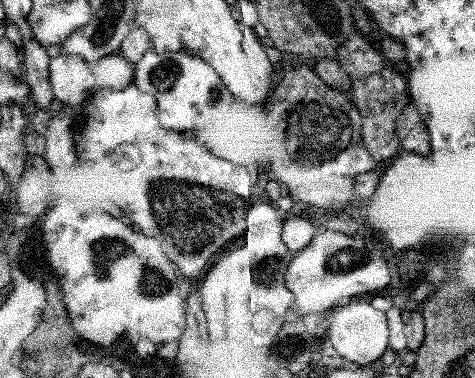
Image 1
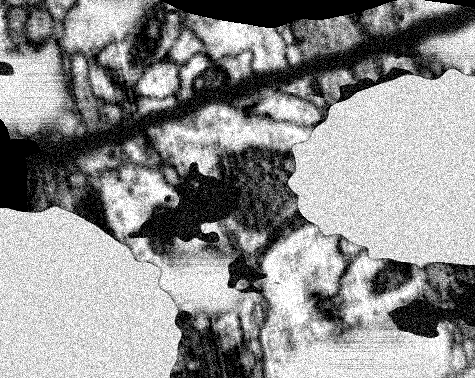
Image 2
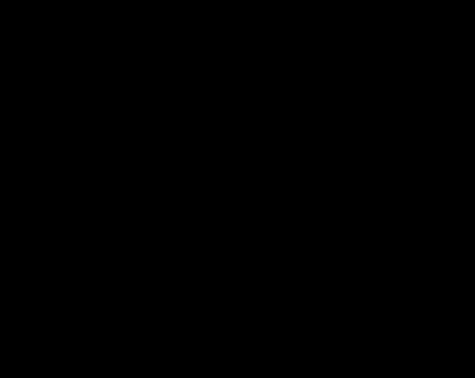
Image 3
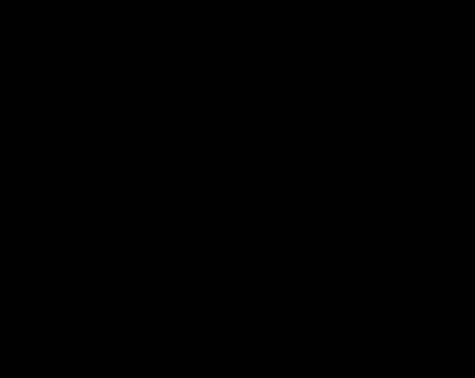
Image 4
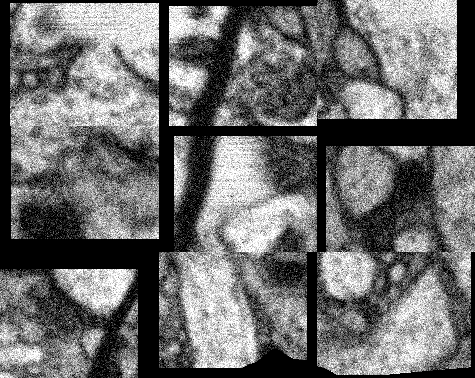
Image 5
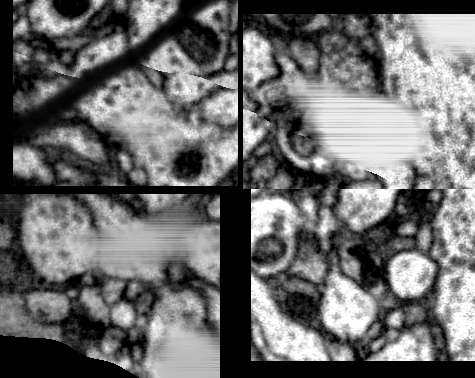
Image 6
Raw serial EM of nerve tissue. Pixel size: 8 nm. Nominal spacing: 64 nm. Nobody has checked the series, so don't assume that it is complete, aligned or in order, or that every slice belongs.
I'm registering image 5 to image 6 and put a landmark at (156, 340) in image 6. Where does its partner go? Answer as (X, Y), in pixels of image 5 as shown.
(196, 318)

